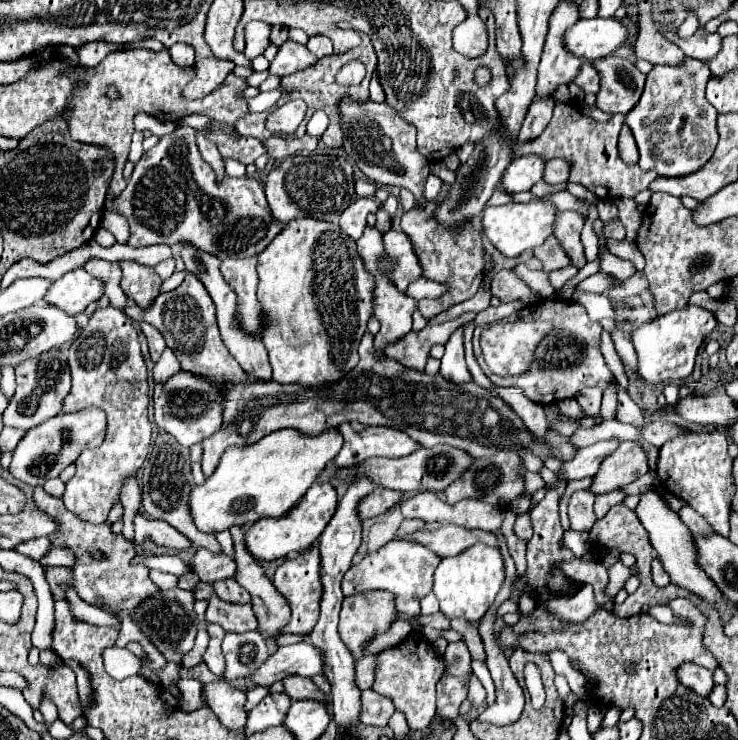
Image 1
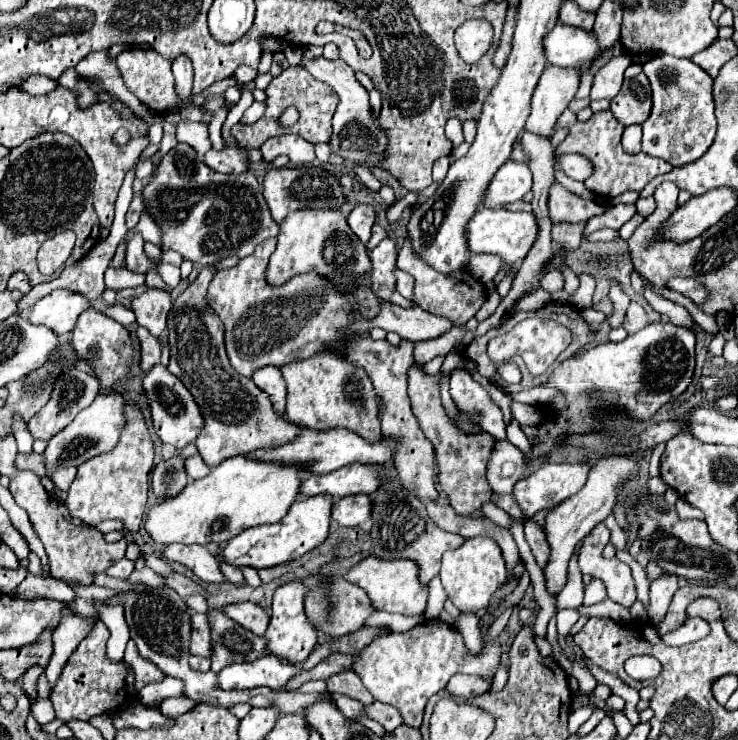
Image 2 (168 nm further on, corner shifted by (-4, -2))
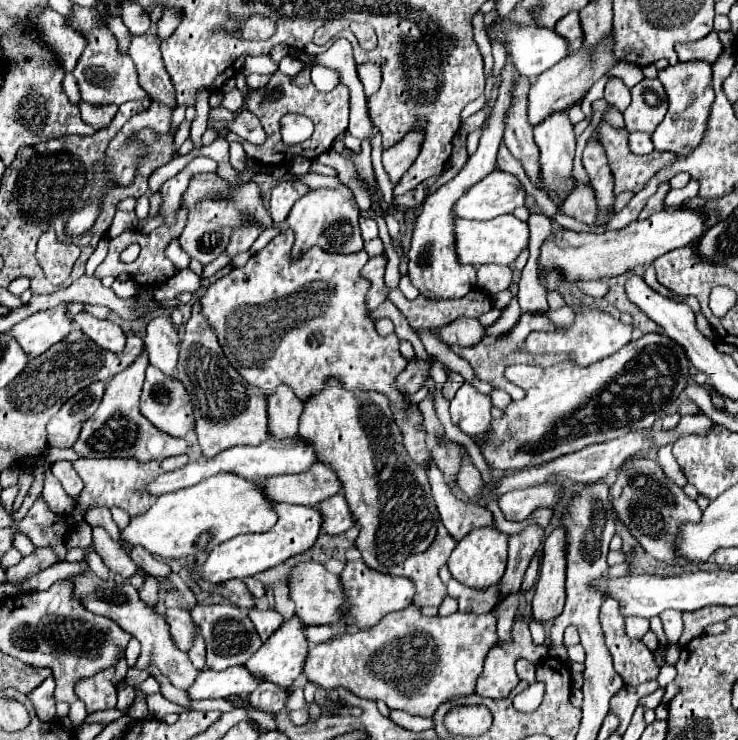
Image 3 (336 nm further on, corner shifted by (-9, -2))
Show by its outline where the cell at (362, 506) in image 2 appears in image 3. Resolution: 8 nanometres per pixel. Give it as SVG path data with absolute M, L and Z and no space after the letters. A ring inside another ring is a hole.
M341 492L337 496L331 496L329 500L323 500L317 506L317 510L321 512L321 518L323 518L321 530L325 534L343 534L345 530L349 530L353 526L349 506Z

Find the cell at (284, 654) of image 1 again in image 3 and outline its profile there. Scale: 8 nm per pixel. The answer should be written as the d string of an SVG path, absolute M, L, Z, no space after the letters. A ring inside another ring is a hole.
M231 666L221 672L205 668L197 676L197 680L187 688L187 696L191 700L227 698L233 694L249 696L259 684L261 684L261 680L243 666Z

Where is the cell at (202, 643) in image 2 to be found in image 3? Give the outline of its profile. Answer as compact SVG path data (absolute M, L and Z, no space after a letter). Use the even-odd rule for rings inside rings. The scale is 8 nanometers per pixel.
M163 608L163 616L169 624L169 632L171 632L177 648L181 648L183 652L185 652L185 648L191 648L195 624L193 624L189 612L183 612L179 608Z

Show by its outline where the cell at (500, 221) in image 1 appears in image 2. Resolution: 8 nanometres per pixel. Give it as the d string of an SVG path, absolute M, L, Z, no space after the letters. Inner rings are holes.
M482 208L468 222L470 252L498 254L508 264L524 260L524 256L528 254L528 248L532 248L532 244L536 242L536 236L538 236L538 224L536 224L534 212L510 212L506 208Z

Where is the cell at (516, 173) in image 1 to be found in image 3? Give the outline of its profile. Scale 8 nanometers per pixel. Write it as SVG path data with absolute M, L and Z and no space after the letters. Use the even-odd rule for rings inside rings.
M495 170L473 184L473 188L469 188L469 192L457 200L453 214L469 220L491 220L501 214L511 214L515 208L523 206L523 200L523 184L511 174Z

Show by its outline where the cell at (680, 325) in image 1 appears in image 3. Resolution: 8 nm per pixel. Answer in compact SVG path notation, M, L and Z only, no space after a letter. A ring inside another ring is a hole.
M645 334L587 368L573 362L549 368L519 364L509 366L505 376L525 390L525 398L511 402L501 418L491 420L489 428L477 436L477 444L491 468L521 470L551 462L589 444L651 428L687 386L689 360L681 346L667 336Z

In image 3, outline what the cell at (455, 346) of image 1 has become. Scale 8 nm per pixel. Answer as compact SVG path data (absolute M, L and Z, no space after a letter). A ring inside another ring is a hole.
M463 384L451 400L451 420L467 436L477 436L489 428L491 422L491 400L479 394L471 384Z

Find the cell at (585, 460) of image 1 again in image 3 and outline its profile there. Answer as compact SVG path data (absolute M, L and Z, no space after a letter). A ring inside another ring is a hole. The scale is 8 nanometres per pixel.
M549 482L531 486L525 490L513 490L499 496L499 508L507 520L525 520L535 508L547 506L553 508L559 500L559 486L551 486Z

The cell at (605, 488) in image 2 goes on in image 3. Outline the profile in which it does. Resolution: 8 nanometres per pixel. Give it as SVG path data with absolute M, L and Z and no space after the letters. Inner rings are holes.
M555 528L543 542L543 568L541 576L535 586L535 596L533 596L533 618L537 622L549 622L555 620L563 612L565 604L565 532L561 528Z

